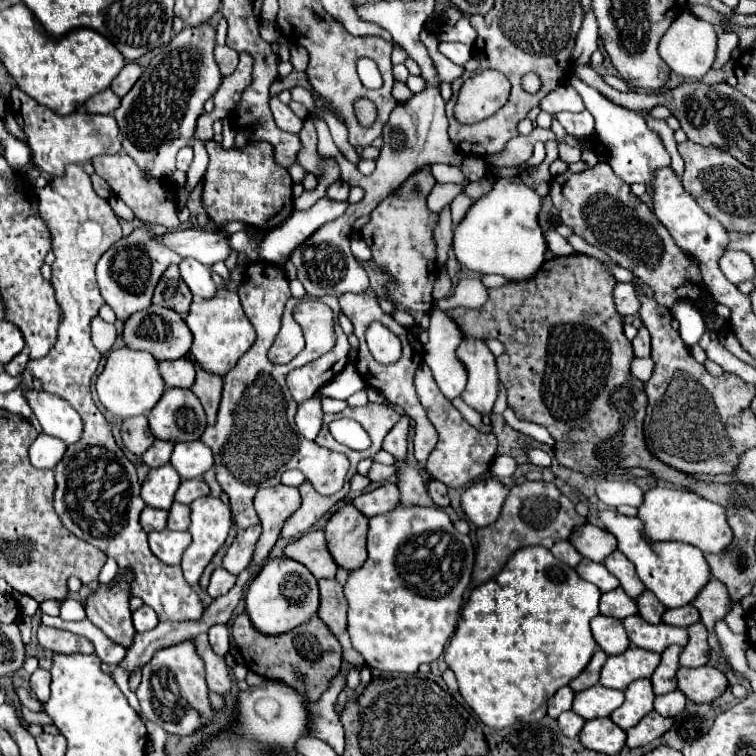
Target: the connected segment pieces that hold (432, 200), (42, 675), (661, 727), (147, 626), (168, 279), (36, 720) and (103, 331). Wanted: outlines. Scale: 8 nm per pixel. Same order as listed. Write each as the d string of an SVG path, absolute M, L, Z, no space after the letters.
M438 183L432 193L428 195L428 209L432 213L438 213L444 205L448 205L460 191L464 189L464 185L456 185L456 183Z
M38 667L30 675L30 689L38 701L42 701L42 703L48 701L48 697L50 697L50 671Z
M648 713L636 727L628 729L628 747L642 747L662 737L672 727L672 717L662 717L660 713Z
M142 605L140 609L136 609L132 613L132 619L134 619L134 627L136 627L138 633L150 631L150 629L154 629L158 625L158 617L156 617L154 609L148 607L148 605Z
M170 265L164 271L164 275L160 277L160 281L156 285L152 303L160 305L160 307L174 309L182 317L188 315L188 309L192 305L192 293L190 293L188 285L184 285L184 281L180 279L178 265Z
M22 707L22 715L24 715L24 721L26 721L28 725L52 725L52 719L50 719L44 711L34 713L34 711Z
M94 317L92 319L92 341L100 353L110 351L110 347L116 341L116 327L112 323L106 323L102 317Z

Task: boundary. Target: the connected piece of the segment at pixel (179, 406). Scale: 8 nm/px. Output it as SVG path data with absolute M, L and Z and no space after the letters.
M168 387L148 413L150 429L156 439L196 441L206 429L206 413L200 399L190 389Z

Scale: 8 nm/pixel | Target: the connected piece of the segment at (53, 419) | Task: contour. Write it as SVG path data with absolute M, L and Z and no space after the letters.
M28 391L26 397L44 433L60 437L60 441L64 441L66 445L74 445L76 441L80 441L84 423L64 399L44 391Z

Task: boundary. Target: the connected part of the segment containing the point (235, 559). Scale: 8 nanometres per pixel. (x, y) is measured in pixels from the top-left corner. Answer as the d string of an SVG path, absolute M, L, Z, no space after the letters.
M252 525L232 541L232 545L228 547L228 551L226 551L224 559L222 559L222 567L226 571L230 571L232 575L240 575L240 571L248 567L248 563L252 559L254 545L256 545L256 541L260 537L260 531L262 531L260 525Z

